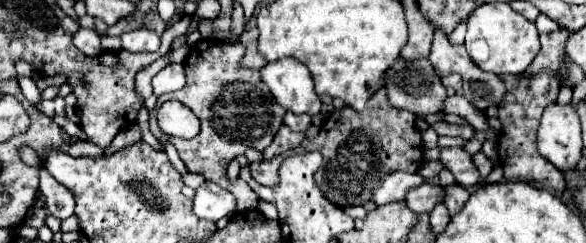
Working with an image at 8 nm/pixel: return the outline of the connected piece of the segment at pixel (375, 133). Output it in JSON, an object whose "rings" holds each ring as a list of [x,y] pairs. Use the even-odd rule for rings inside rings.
{"rings":[[[379,88],[367,102],[363,112],[351,112],[345,110],[333,110],[329,118],[323,122],[317,138],[309,140],[305,138],[295,150],[286,152],[271,160],[261,160],[249,164],[251,176],[259,184],[275,184],[277,168],[289,154],[303,154],[319,150],[323,154],[323,166],[317,170],[317,184],[323,190],[325,198],[337,206],[359,206],[369,200],[371,190],[379,186],[383,180],[383,174],[387,170],[403,170],[403,172],[417,172],[423,160],[421,150],[421,134],[415,128],[417,116],[409,110],[391,110],[387,106],[387,94],[383,88]]]}

